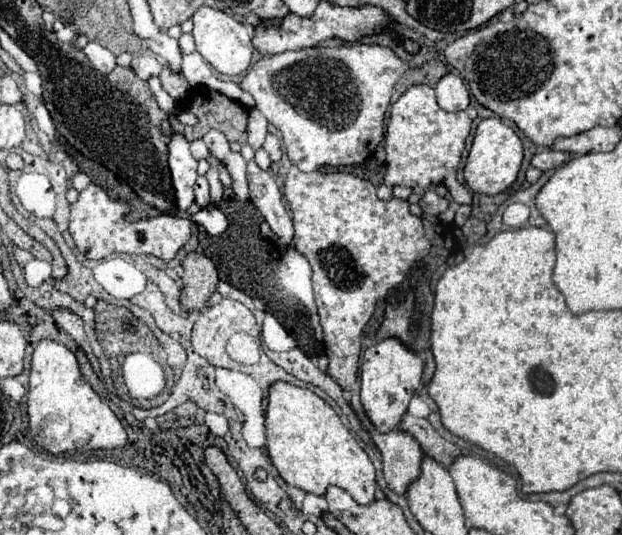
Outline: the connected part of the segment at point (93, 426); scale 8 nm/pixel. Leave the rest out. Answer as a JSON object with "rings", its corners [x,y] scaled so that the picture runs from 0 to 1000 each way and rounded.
{"rings":[[[68,636],[51,662],[45,778],[55,822],[80,849],[113,845],[116,830],[125,830],[132,841],[177,841],[203,830],[203,807],[193,785],[135,710],[119,658],[84,636]]]}

